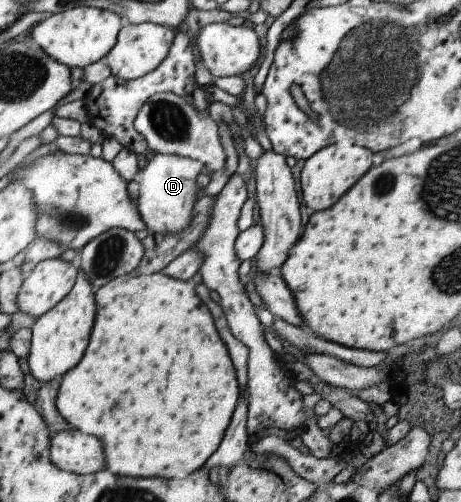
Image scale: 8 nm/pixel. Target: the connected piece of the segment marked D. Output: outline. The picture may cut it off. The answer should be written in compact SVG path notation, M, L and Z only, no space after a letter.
M155 154L151 161L138 168L135 178L139 182L136 197L137 213L145 224L148 232L161 233L161 235L177 235L181 233L189 221L191 211L197 199L195 171L193 161L181 155Z

